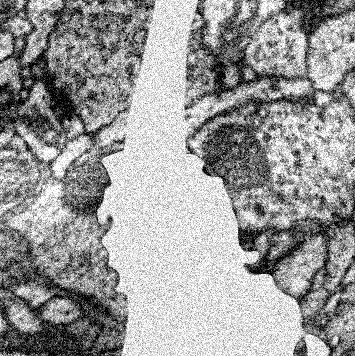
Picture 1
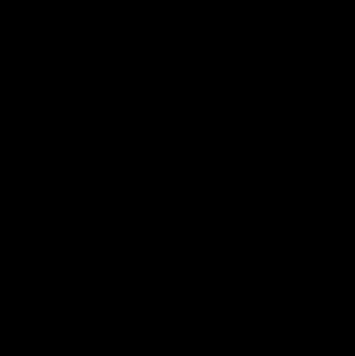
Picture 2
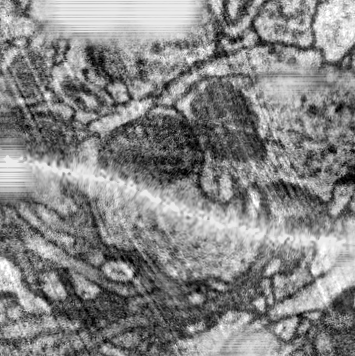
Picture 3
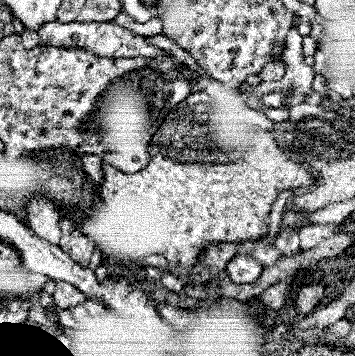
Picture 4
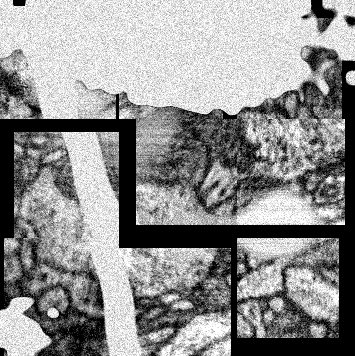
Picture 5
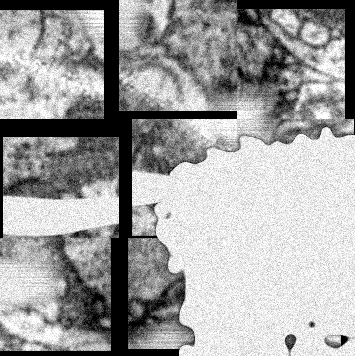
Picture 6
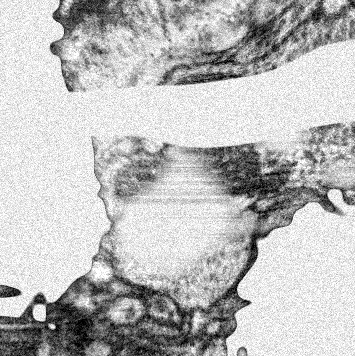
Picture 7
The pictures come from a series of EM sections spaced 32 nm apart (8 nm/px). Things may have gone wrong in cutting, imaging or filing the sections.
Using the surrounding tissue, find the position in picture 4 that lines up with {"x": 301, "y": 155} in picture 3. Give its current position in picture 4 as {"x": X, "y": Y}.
{"x": 38, "y": 118}

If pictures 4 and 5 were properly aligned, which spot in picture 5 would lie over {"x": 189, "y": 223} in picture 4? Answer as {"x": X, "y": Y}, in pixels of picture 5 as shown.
{"x": 132, "y": 264}

